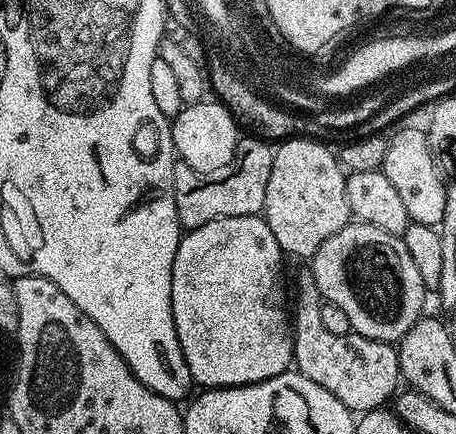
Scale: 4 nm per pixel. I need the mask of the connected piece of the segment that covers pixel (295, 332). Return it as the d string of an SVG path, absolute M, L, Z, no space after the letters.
M304 272L296 282L296 302L294 298L294 313L290 318L295 369L302 376L314 380L314 384L322 384L322 388L326 388L330 396L342 400L342 404L346 404L350 411L381 409L397 393L396 385L401 385L402 382L401 355L396 354L397 347L391 342L363 338L355 332L337 336L322 325L321 305L322 299L316 282L311 273Z

